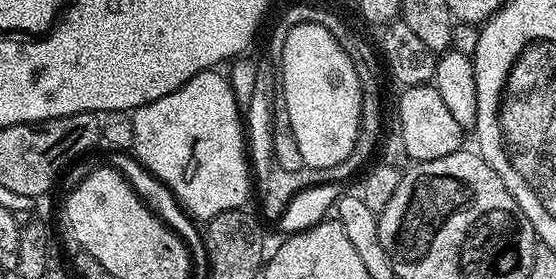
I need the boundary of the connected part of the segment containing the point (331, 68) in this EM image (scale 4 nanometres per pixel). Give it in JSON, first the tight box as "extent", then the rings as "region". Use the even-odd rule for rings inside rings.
{"extent":[278,24,364,169],"region":[[[298,24],[286,33],[278,64],[290,129],[298,141],[305,167],[330,169],[352,155],[360,136],[364,94],[354,64],[330,30],[318,24]]]}

